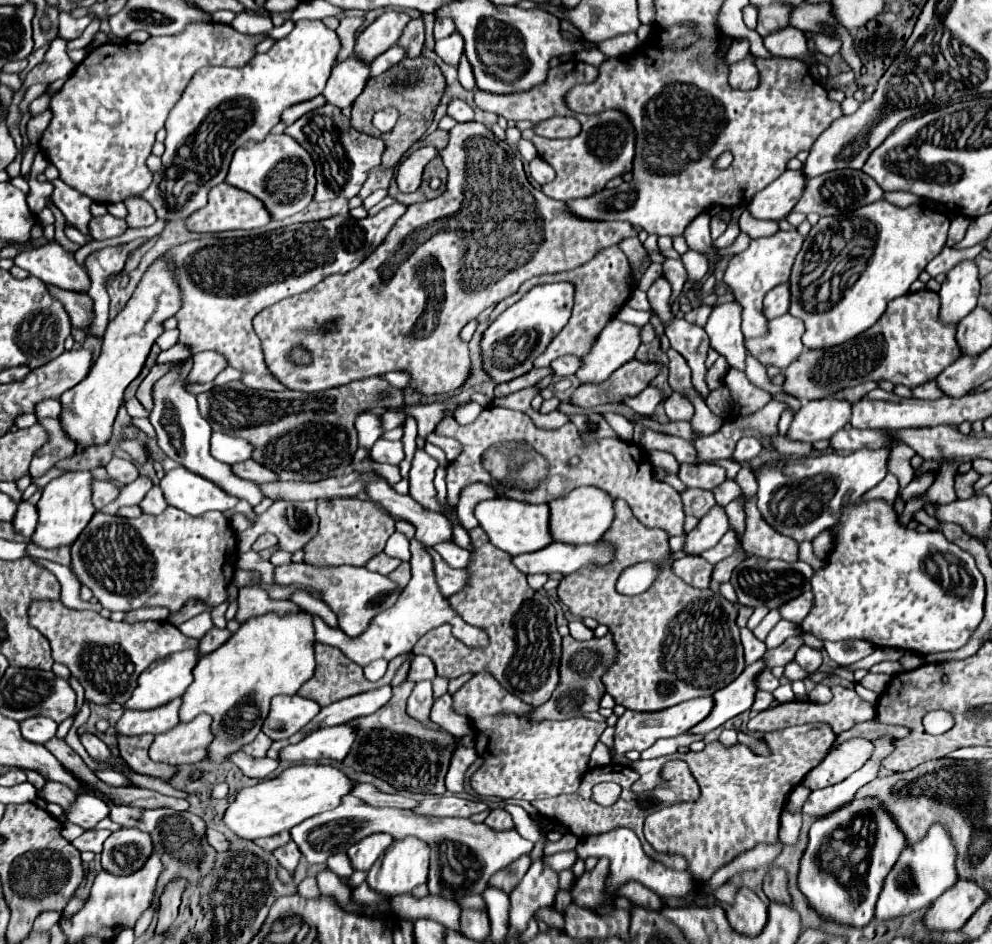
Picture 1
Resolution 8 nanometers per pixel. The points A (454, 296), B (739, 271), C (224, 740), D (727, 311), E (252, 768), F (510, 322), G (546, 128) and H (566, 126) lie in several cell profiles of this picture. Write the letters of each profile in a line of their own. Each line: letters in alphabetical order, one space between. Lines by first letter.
A
B
C
D
E
F
G H

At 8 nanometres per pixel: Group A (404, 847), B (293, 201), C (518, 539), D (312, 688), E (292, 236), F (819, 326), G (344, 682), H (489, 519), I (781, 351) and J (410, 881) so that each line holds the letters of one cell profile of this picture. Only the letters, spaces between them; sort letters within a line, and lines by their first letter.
A J
B
C H
D G
E
F
I

